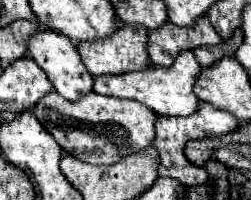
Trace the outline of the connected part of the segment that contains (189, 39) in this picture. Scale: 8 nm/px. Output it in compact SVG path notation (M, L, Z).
M206 17L196 19L192 27L176 27L166 21L162 27L148 33L148 57L154 65L168 67L182 49L218 45L220 41L222 37L214 31Z

